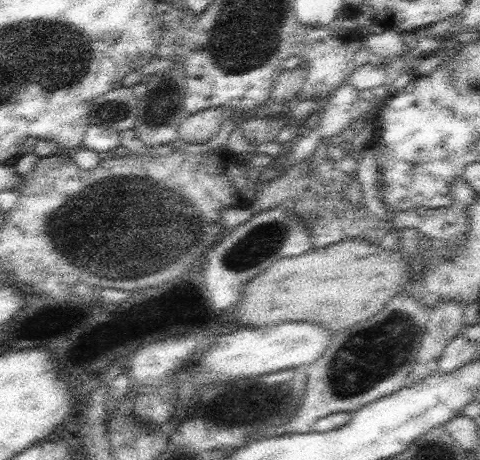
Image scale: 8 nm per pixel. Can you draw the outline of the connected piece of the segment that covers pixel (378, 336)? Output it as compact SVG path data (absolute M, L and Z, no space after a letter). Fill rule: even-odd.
M404 290L368 322L336 332L324 355L307 367L307 389L300 406L302 410L298 410L286 426L270 428L270 436L294 432L308 434L314 421L323 416L346 411L355 413L366 404L404 388L428 321L429 310Z

